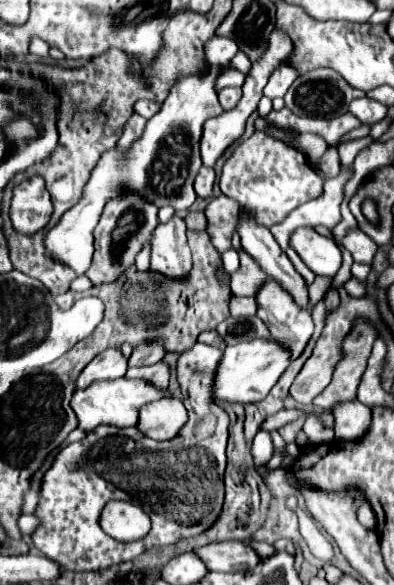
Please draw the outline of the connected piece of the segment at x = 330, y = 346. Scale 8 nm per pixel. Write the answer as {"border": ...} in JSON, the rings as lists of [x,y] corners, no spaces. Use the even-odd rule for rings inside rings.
{"border":[[[340,289],[340,299],[342,299],[340,307],[338,307],[336,311],[328,311],[326,327],[324,327],[324,331],[322,331],[322,337],[318,339],[312,357],[304,363],[302,371],[298,373],[298,377],[294,379],[294,383],[292,383],[292,387],[290,387],[290,395],[292,395],[298,403],[302,403],[302,405],[310,405],[312,399],[314,399],[318,393],[322,393],[322,391],[330,385],[332,375],[334,375],[334,369],[336,369],[336,365],[338,365],[340,359],[342,359],[342,343],[344,343],[344,337],[352,331],[354,321],[356,321],[358,317],[364,317],[364,319],[378,319],[376,307],[374,307],[374,303],[372,303],[370,299],[354,299],[354,297],[350,297],[344,289]]]}

